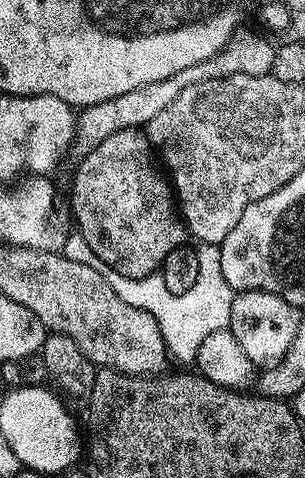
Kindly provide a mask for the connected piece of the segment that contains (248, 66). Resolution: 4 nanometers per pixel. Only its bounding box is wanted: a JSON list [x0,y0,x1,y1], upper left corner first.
[75,32,276,147]

